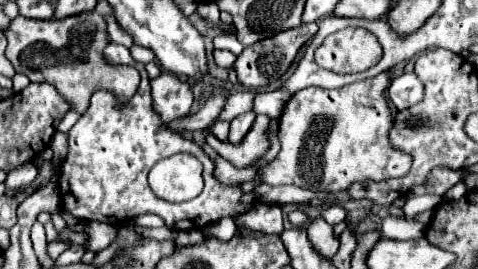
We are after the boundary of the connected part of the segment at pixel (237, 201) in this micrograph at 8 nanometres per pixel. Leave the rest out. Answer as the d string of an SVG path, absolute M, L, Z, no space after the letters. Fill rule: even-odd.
M109 44L105 48L105 60L109 60L111 64L127 64L137 68L141 74L141 86L137 94L121 110L115 110L115 96L111 92L97 90L91 96L91 104L85 110L85 114L81 114L77 124L69 130L69 154L61 164L59 188L77 188L75 208L71 202L73 196L63 196L63 204L69 202L67 210L73 218L81 218L83 222L93 222L93 220L109 222L115 226L133 216L151 212L151 214L159 214L169 228L185 231L201 230L229 216L235 220L239 228L247 228L263 234L283 232L283 208L279 204L267 204L261 200L243 204L241 184L223 186L219 180L213 182L215 162L205 154L205 150L195 142L183 138L179 132L169 130L167 124L157 116L157 112L153 112L153 100L151 100L151 88L149 88L149 76L145 72L145 64L135 62L129 54L129 48L119 44ZM179 152L191 152L199 156L199 160L205 164L205 188L199 196L189 202L171 204L153 194L153 190L147 184L147 174L161 158ZM221 188L223 192L227 192L227 196L231 196L231 202L221 202L225 198ZM211 196L217 200L215 204L209 204L209 200L213 200Z

